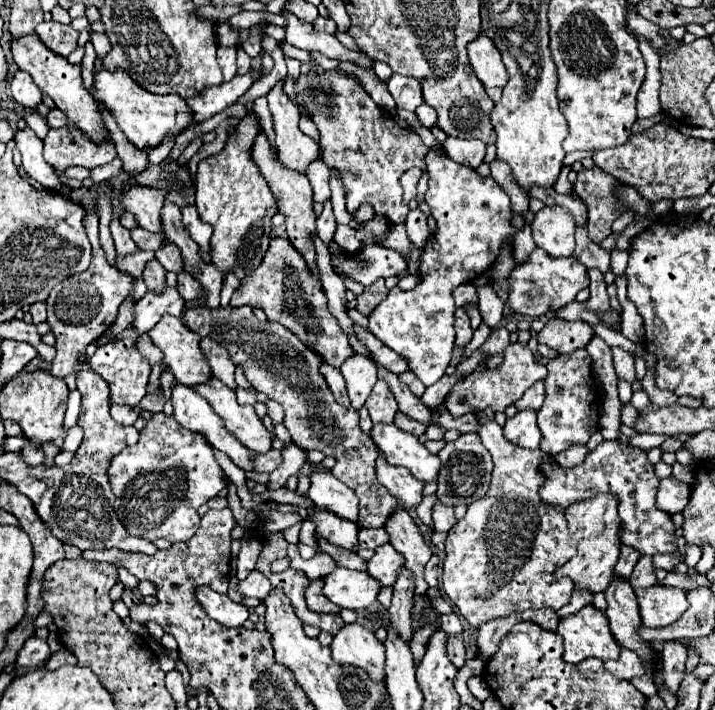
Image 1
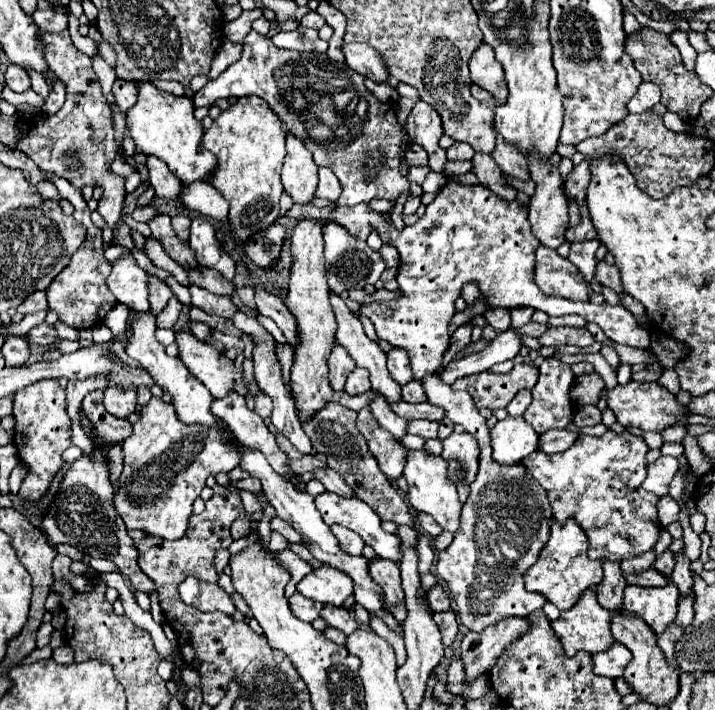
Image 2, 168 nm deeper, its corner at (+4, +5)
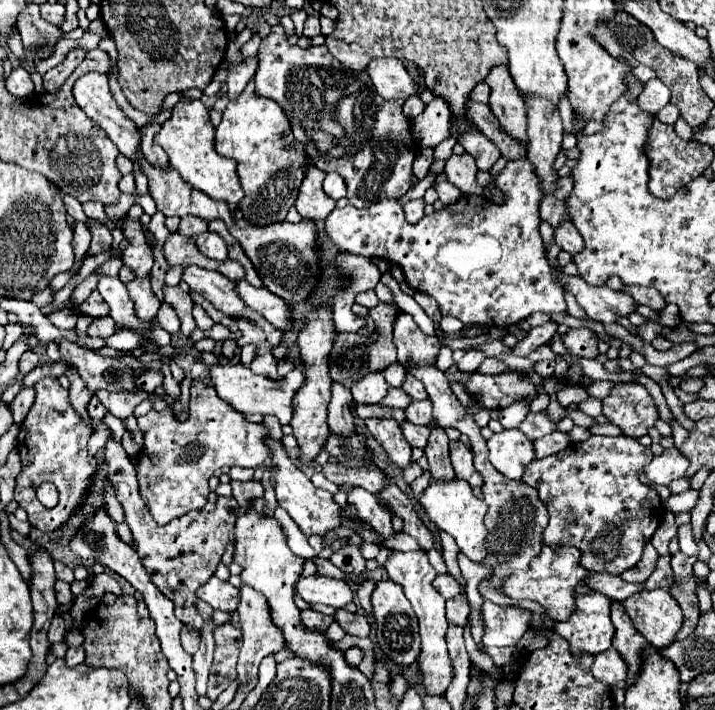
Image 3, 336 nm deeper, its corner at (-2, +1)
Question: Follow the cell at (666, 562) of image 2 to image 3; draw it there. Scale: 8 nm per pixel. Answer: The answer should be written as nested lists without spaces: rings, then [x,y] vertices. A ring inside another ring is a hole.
[[[669,555],[659,557],[655,571],[645,581],[645,589],[657,589],[657,587],[669,587],[673,583],[673,571],[669,565]]]

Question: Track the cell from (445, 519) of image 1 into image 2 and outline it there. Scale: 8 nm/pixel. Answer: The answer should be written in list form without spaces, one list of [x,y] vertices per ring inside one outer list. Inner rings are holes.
[[[425,449],[419,451],[407,451],[405,455],[407,469],[405,469],[405,479],[409,483],[409,501],[417,511],[429,513],[443,529],[455,533],[459,529],[459,513],[461,513],[461,503],[457,497],[455,485],[447,479],[447,465],[439,455],[431,455]]]

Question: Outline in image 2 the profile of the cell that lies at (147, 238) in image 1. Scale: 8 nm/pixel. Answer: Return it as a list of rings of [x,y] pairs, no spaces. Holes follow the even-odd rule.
[[[177,215],[172,218],[172,227],[181,241],[187,241],[189,233],[189,217],[187,215]]]

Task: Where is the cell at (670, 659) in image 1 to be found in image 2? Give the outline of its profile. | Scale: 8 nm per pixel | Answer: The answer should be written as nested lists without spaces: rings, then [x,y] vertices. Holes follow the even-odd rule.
[[[671,623],[671,625],[657,637],[657,643],[659,643],[659,647],[663,649],[665,659],[667,659],[669,663],[675,661],[675,643],[679,641],[681,635],[683,635],[683,629],[681,629],[677,623]]]

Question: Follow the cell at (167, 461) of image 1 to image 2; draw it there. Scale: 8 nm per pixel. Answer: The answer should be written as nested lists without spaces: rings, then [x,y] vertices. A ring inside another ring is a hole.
[[[151,399],[145,407],[141,407],[141,419],[133,425],[133,435],[123,441],[123,471],[117,481],[119,487],[113,493],[113,505],[119,517],[125,521],[127,529],[141,529],[149,535],[175,541],[187,531],[187,523],[193,513],[193,501],[205,487],[207,477],[229,473],[237,465],[239,457],[235,457],[231,449],[223,449],[215,429],[203,429],[203,425],[183,425],[175,417],[171,403],[165,403],[163,399]]]

